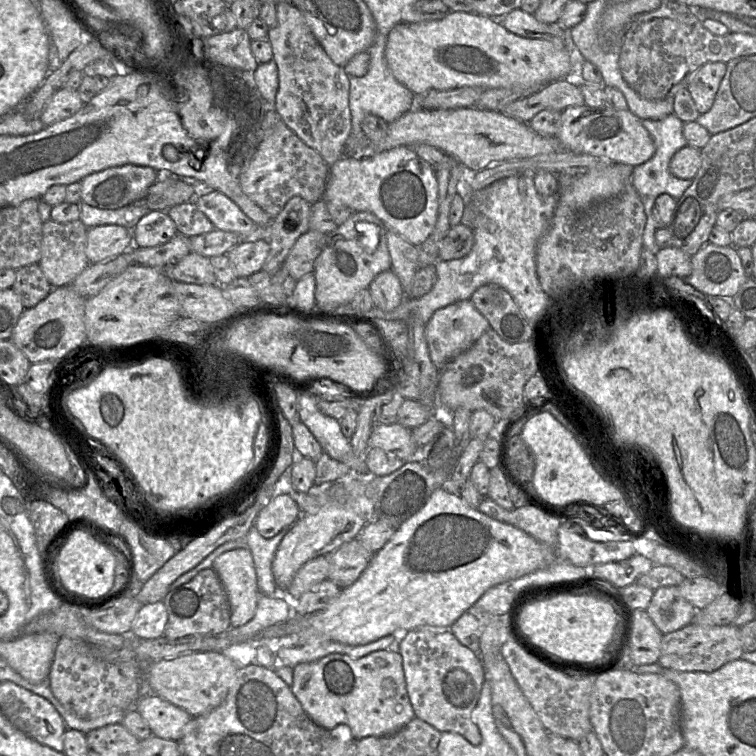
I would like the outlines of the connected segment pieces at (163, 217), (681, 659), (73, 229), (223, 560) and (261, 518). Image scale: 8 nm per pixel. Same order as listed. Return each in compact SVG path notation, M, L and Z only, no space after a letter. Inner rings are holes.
M155 210L142 217L133 231L134 247L149 248L170 241L178 230L167 211Z
M690 623L681 629L663 635L658 663L664 668L676 671L713 672L730 661L740 659L743 652L740 627Z
M49 219L43 223L41 259L38 264L52 288L71 284L90 265L86 255L87 232L88 228L80 219L67 223Z
M248 548L226 551L215 559L212 568L228 596L231 627L246 625L255 615L260 595L251 551Z
M281 494L259 512L254 526L262 537L271 539L283 529L289 529L299 518L296 501L288 494Z

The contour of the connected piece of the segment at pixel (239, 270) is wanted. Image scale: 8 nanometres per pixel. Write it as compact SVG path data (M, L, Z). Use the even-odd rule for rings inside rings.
M265 240L241 241L226 254L236 273L236 277L250 277L262 270L270 252L270 244Z

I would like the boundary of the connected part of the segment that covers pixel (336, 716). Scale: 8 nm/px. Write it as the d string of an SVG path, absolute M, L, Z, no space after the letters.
M390 650L375 651L359 659L343 654L330 654L314 662L298 664L293 668L291 691L317 725L333 729L346 724L357 740L393 734L415 717L406 689L402 656L399 652Z

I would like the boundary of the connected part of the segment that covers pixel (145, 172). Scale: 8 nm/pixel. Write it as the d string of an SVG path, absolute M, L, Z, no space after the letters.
M125 164L84 177L81 200L99 209L118 209L132 204L158 180L158 172L147 166Z

